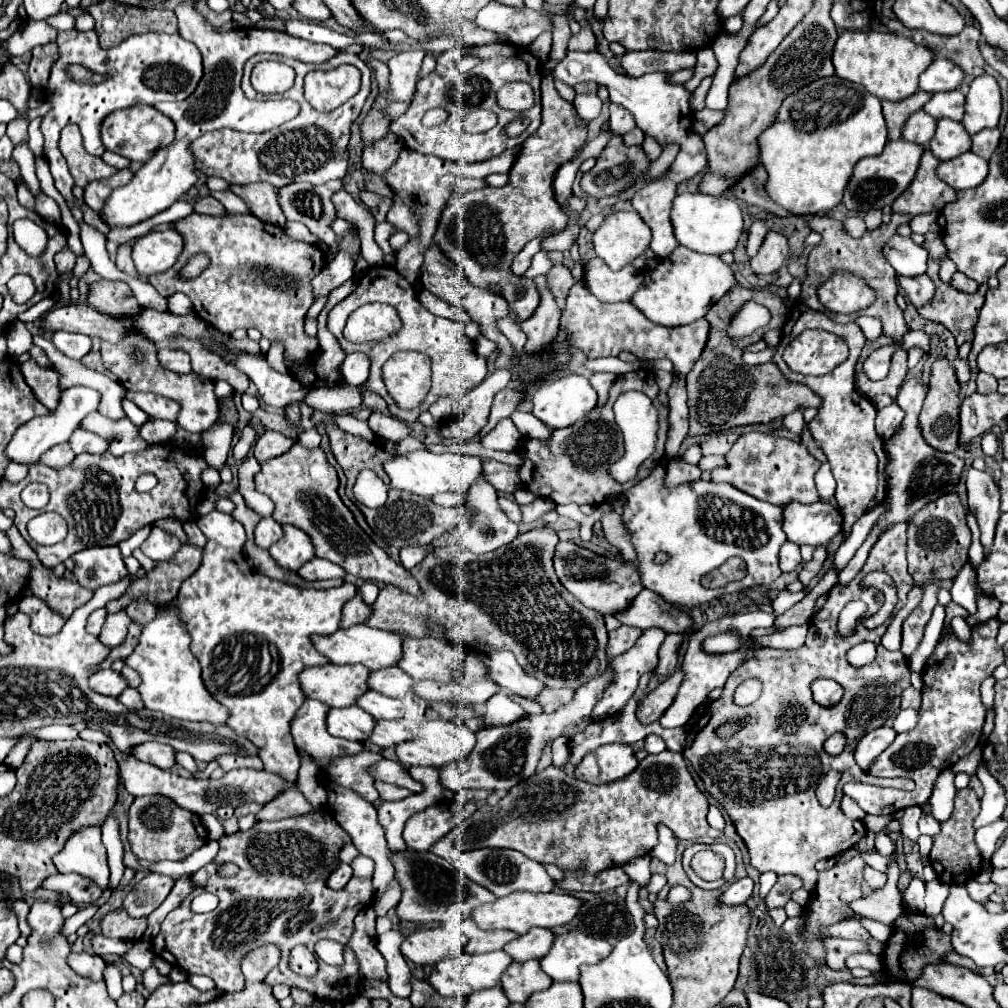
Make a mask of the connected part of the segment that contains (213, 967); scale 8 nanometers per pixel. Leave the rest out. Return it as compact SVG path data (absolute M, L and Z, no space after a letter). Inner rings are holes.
M311 812L299 818L285 818L279 822L257 822L249 830L223 834L219 840L219 854L215 860L191 876L195 890L167 914L161 924L161 932L153 940L153 952L171 966L183 970L187 976L203 974L213 978L215 986L223 992L237 992L243 988L243 974L239 960L245 952L257 948L263 942L275 942L281 948L281 962L273 972L273 986L287 984L307 990L323 1000L347 1000L357 994L361 980L355 956L349 948L343 950L343 964L329 966L319 960L319 970L311 978L297 976L289 968L291 948L307 944L315 952L315 944L323 938L347 944L353 932L353 918L359 910L373 904L371 880L351 878L347 888L333 892L327 888L327 876L335 870L339 850L351 844L351 838L329 812ZM223 862L235 862L239 874L233 878L219 878L217 866ZM235 888L235 894L229 892ZM201 892L213 892L219 896L219 906L207 914L191 912L191 900ZM273 904L285 904L285 908L273 910ZM333 904L339 904L339 918L333 912ZM319 926L319 932L313 928Z

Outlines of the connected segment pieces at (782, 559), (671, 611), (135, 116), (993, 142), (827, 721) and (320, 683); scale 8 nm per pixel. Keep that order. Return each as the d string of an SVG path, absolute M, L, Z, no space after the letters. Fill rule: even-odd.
M785 542L781 546L779 552L779 568L781 572L791 572L795 568L801 566L801 554L799 554L799 546L793 542Z
M641 590L639 596L635 596L635 600L629 604L627 612L617 612L615 616L621 624L641 630L663 628L665 632L683 634L691 626L691 618L685 612L673 604L667 604L651 590Z
M135 104L135 108L125 108L119 112L111 112L111 116L107 116L107 120L103 120L103 128L101 128L101 140L103 146L115 154L121 154L129 160L135 162L145 162L153 156L153 152L161 146L169 146L175 138L175 126L173 122L163 116L161 112L157 112L153 106L143 106L143 104Z
M985 128L971 136L971 152L989 160L989 156L995 152L999 144L999 138L1001 138L999 128Z
M841 584L829 590L823 608L811 618L807 640L801 648L757 648L753 656L747 658L729 676L721 698L709 704L707 714L701 718L701 728L691 728L687 736L687 748L683 752L683 756L691 762L703 780L705 790L727 810L729 818L733 820L737 834L743 838L749 850L751 866L761 872L797 874L803 878L805 890L809 890L817 880L815 864L819 860L833 858L845 848L853 848L849 846L849 840L853 838L857 844L867 832L863 822L848 820L841 812L840 803L844 796L842 788L847 782L863 780L905 791L915 788L915 782L908 778L871 780L871 776L865 776L853 758L855 744L867 732L883 726L885 720L899 710L901 692L911 686L911 670L907 666L907 658L901 652L885 650L879 644L887 624L881 624L873 630L867 630L863 624L859 624L855 626L853 636L839 636L839 600ZM865 640L877 644L877 658L873 664L855 668L847 662L845 654L851 646ZM749 676L759 676L763 682L761 698L745 708L735 706L733 692L737 684ZM819 678L831 678L843 686L845 694L839 704L823 708L813 700L811 684ZM745 714L749 714L751 720L743 724L735 736L727 740L715 736L715 728L719 728L719 724L731 724L731 720L739 720L739 716ZM835 732L847 736L845 750L837 758L823 750L823 742ZM743 746L753 750L739 750ZM829 770L839 770L841 778L833 804L829 808L821 808L817 806L815 786Z
M329 662L299 672L299 684L307 698L319 700L329 708L343 708L353 706L357 696L367 690L367 676L369 670L363 664L335 666Z

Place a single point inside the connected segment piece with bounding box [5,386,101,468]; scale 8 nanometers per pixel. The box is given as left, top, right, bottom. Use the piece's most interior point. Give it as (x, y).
(40, 434)

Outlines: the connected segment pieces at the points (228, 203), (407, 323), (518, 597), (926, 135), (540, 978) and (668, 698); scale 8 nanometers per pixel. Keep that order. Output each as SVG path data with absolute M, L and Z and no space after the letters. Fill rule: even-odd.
M225 190L225 192L211 192L211 196L217 198L229 212L249 212L245 202L239 196L235 196L233 192L229 192L229 190Z
M375 266L375 268L369 268L359 281L357 290L348 296L339 304L339 311L330 312L328 315L328 328L330 332L339 340L341 348L345 350L345 354L351 354L351 352L363 352L367 356L371 356L371 374L369 374L369 380L363 384L367 390L373 390L377 392L379 396L383 396L389 404L389 412L406 422L415 422L419 415L429 410L431 404L435 404L439 398L443 396L453 396L453 398L461 398L465 396L469 390L473 390L475 386L479 386L483 382L483 378L487 376L487 360L481 358L475 350L473 350L473 342L465 336L463 332L463 326L453 322L453 320L445 320L445 318L439 318L439 316L433 316L431 312L427 312L421 302L417 300L411 284L395 270L395 268L387 268L387 266ZM382 302L395 306L397 308L397 314L403 322L403 326L398 333L390 336L379 343L362 343L354 344L345 340L343 336L343 327L347 322L347 316L357 310L359 306L363 306L368 303ZM397 350L417 350L417 352L423 352L431 358L431 366L433 366L433 384L431 384L431 390L427 394L427 400L418 409L405 411L399 410L387 390L385 390L385 384L381 380L381 366L387 362L387 358L391 354L395 354Z
M543 526L519 534L511 544L481 556L461 546L441 548L411 570L423 590L421 596L409 596L395 586L386 585L380 590L377 602L373 604L371 616L363 624L385 632L405 632L407 636L419 638L427 636L427 620L433 620L447 626L448 636L457 644L471 644L473 640L481 640L491 648L511 650L517 662L523 662L525 672L535 676L545 686L577 690L579 686L587 684L587 680L593 680L595 676L601 676L605 672L607 630L603 624L603 616L583 606L561 586L559 578L555 576L551 558L557 542L557 532L549 526Z
M919 110L913 112L907 118L907 124L903 126L903 138L907 142L915 142L915 144L927 144L931 140L931 136L935 134L935 126L937 120L933 116L929 116L927 112Z
M527 960L527 962L511 962L507 966L507 972L501 976L501 988L509 1002L521 1002L537 992L551 986L551 978L541 970L539 960Z
M677 668L673 672L673 676L669 676L655 690L651 690L639 702L639 706L637 706L637 718L639 718L639 722L643 722L643 724L657 722L663 716L663 712L669 708L669 704L675 700L681 680L683 680L683 670Z

